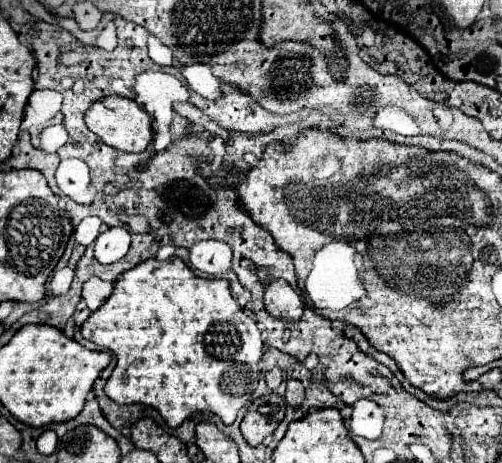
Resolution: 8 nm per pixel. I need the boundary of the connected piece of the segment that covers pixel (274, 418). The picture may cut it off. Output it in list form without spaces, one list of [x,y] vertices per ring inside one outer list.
[[[268,394],[256,398],[250,408],[244,414],[244,420],[240,424],[242,436],[250,446],[258,446],[264,442],[266,436],[270,436],[278,424],[284,418],[284,398],[278,394]]]

